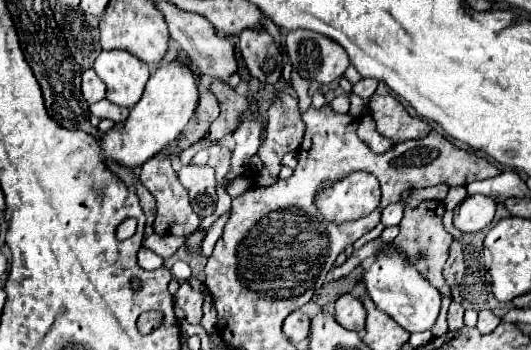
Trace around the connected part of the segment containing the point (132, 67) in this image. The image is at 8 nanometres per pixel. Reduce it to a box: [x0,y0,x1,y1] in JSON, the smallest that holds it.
[93,50,149,108]

